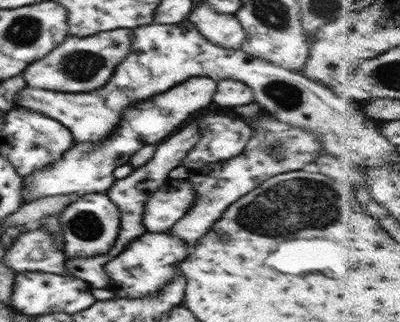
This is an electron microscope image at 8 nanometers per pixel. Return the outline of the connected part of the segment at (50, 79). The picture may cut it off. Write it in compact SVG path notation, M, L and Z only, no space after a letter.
M133 30L103 31L96 35L68 34L50 53L31 63L21 73L27 85L36 89L81 94L102 87L113 75L114 68L131 50Z

